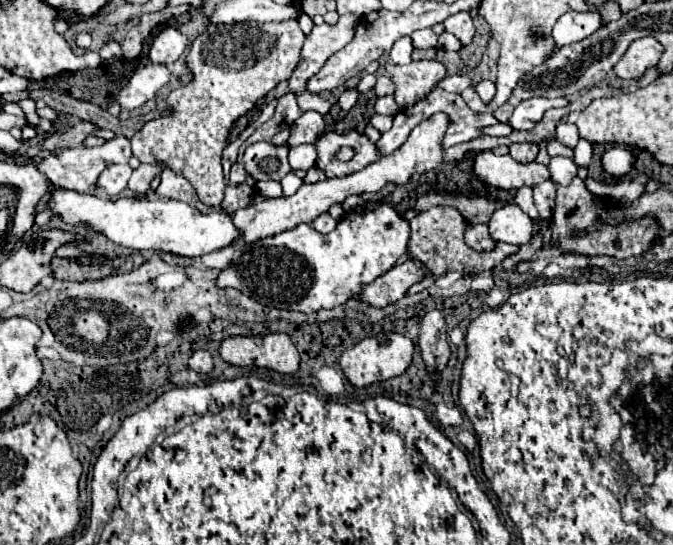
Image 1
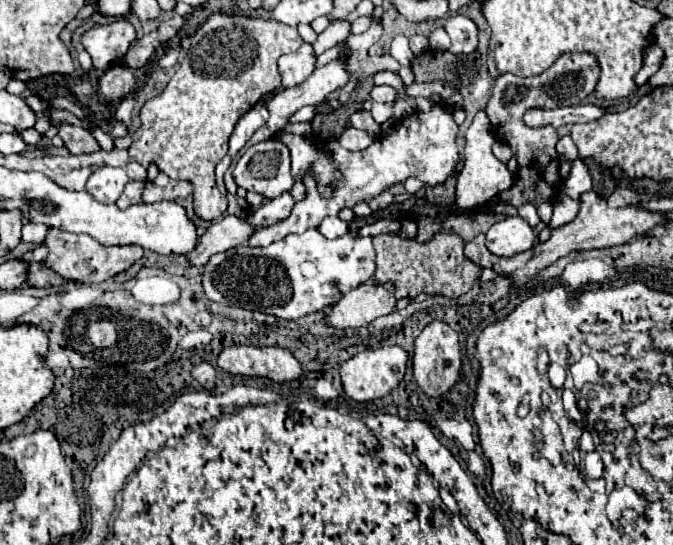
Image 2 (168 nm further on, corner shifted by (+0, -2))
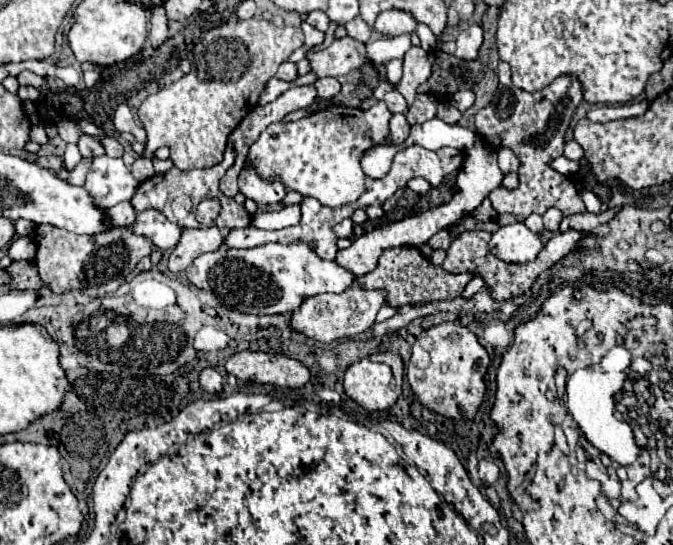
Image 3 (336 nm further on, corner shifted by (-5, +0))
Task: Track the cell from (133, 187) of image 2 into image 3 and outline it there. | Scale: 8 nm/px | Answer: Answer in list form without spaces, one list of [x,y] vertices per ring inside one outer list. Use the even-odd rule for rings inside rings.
[[[129,201],[109,207],[109,221],[113,221],[113,229],[105,229],[105,233],[95,235],[75,235],[65,229],[57,229],[51,225],[37,225],[33,241],[37,241],[35,267],[39,271],[41,281],[53,293],[61,295],[65,291],[81,291],[89,297],[101,297],[107,293],[115,293],[125,277],[135,269],[135,265],[151,255],[153,243],[147,237],[129,233],[129,225],[135,221],[135,211]]]

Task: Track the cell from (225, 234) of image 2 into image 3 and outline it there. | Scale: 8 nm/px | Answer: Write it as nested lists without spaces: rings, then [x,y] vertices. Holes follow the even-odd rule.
[[[217,227],[183,229],[179,243],[173,247],[169,255],[169,271],[181,273],[195,257],[209,251],[217,251],[221,245],[223,245],[223,233]]]

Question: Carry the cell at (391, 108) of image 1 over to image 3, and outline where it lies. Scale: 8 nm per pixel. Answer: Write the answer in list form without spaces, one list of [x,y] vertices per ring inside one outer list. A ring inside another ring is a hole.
[[[379,101],[371,109],[351,109],[343,105],[331,105],[299,121],[291,123],[279,121],[269,125],[259,135],[259,139],[249,147],[245,167],[253,169],[265,181],[281,179],[287,191],[295,191],[301,197],[315,197],[317,201],[321,201],[321,205],[341,207],[345,203],[355,201],[365,191],[365,173],[361,169],[361,157],[365,151],[377,145],[389,145],[389,121],[391,113],[387,111],[387,105],[383,101]]]

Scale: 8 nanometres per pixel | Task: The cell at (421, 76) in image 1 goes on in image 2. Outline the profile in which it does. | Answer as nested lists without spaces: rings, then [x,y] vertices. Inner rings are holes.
[[[374,19],[366,33],[350,35],[346,39],[344,53],[348,55],[348,71],[350,73],[364,71],[368,75],[374,75],[380,71],[392,71],[392,73],[400,71],[400,65],[390,55],[380,55],[380,57],[368,55],[368,45],[376,43],[380,35],[382,35],[382,23],[378,19]]]

